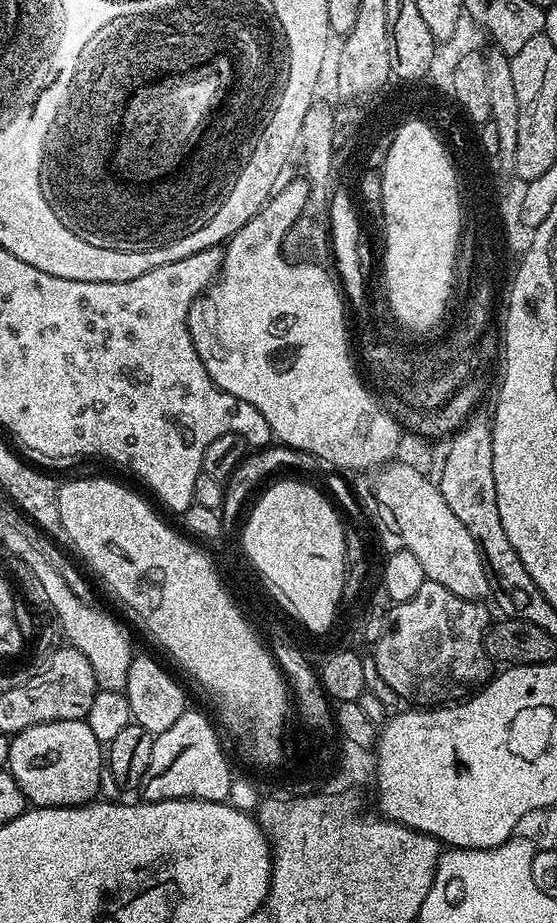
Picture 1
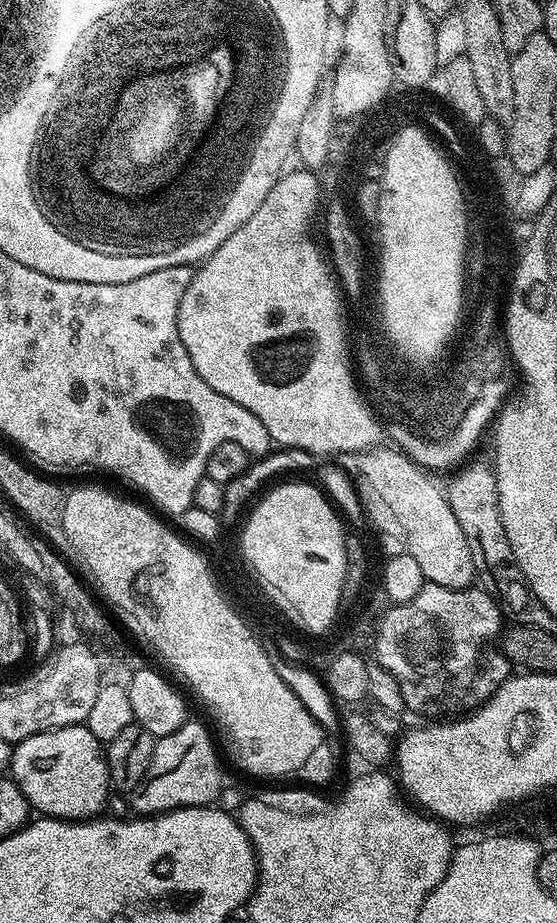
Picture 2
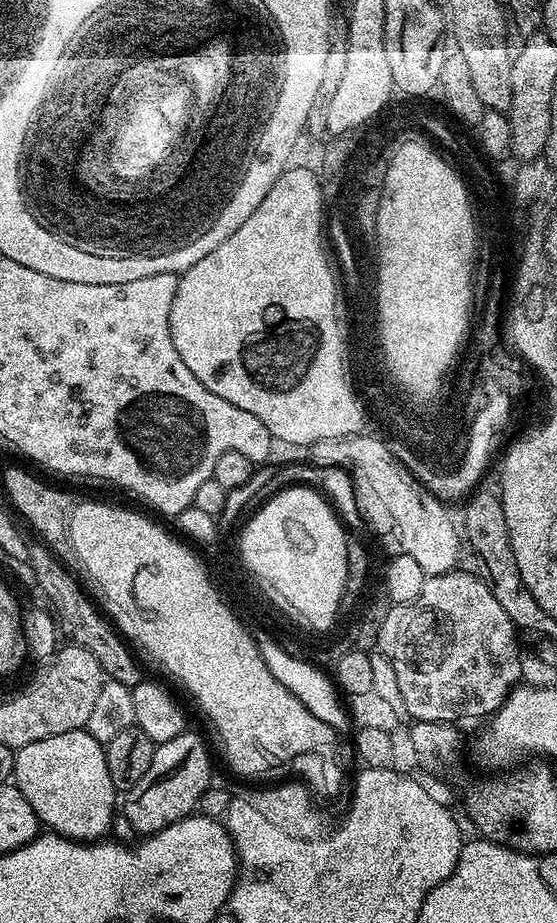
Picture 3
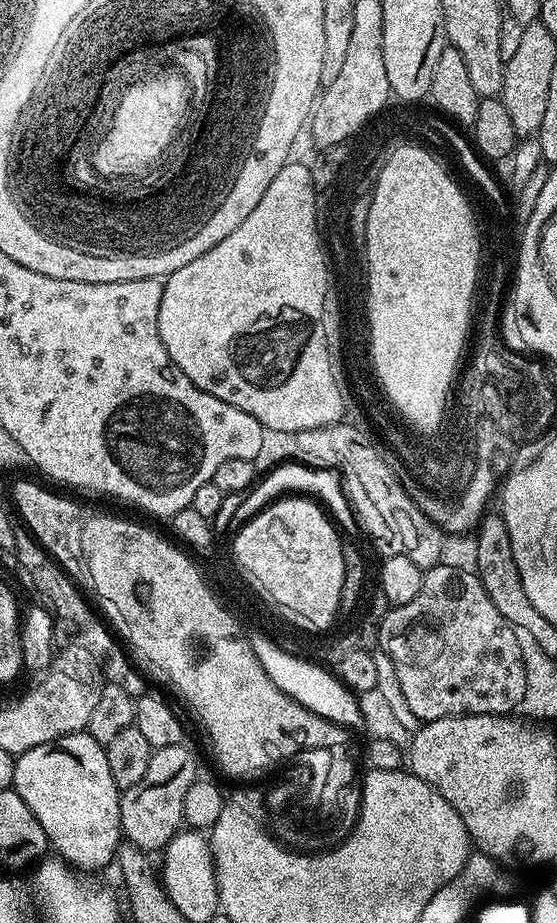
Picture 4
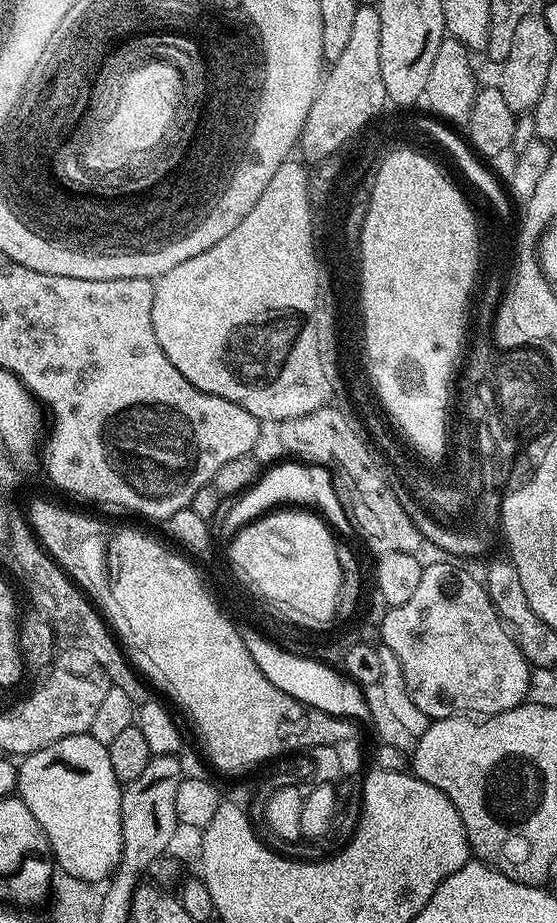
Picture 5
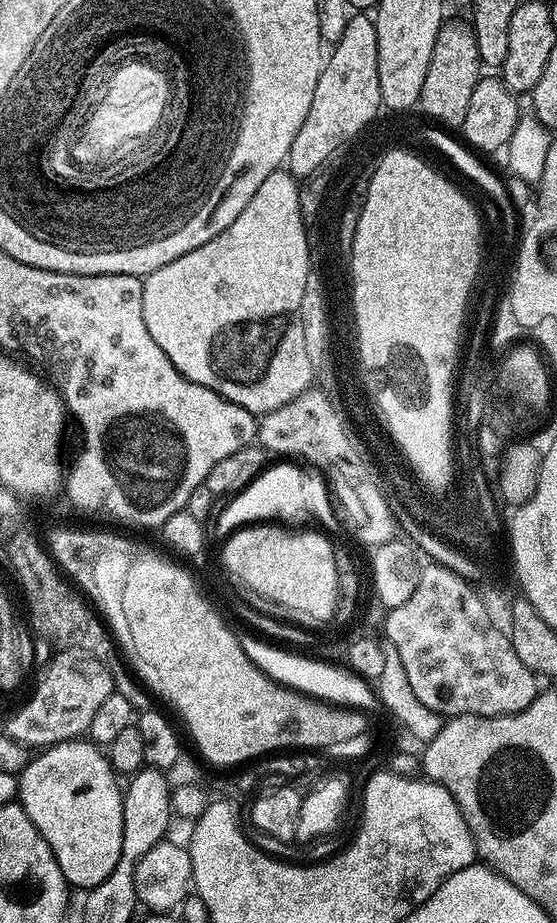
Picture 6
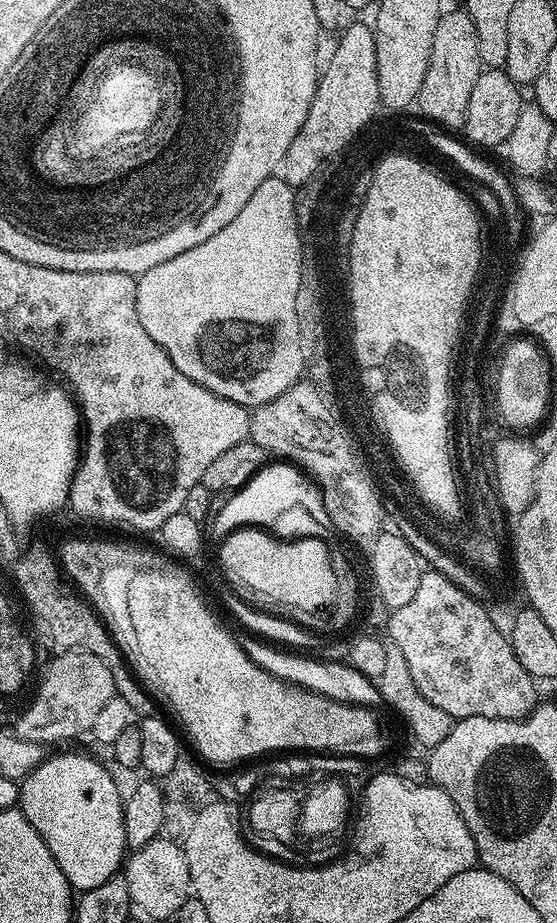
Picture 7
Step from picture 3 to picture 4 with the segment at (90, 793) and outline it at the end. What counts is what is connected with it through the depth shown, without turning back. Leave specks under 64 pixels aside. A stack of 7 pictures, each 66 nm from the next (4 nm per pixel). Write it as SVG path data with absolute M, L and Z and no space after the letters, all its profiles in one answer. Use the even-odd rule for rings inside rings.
M87 731L75 732L42 746L34 746L16 757L12 788L30 806L34 818L42 826L51 851L61 860L84 874L92 874L95 868L113 863L116 848L122 841L120 831L120 793L122 789L110 775L110 762L106 762L105 745L99 744Z

